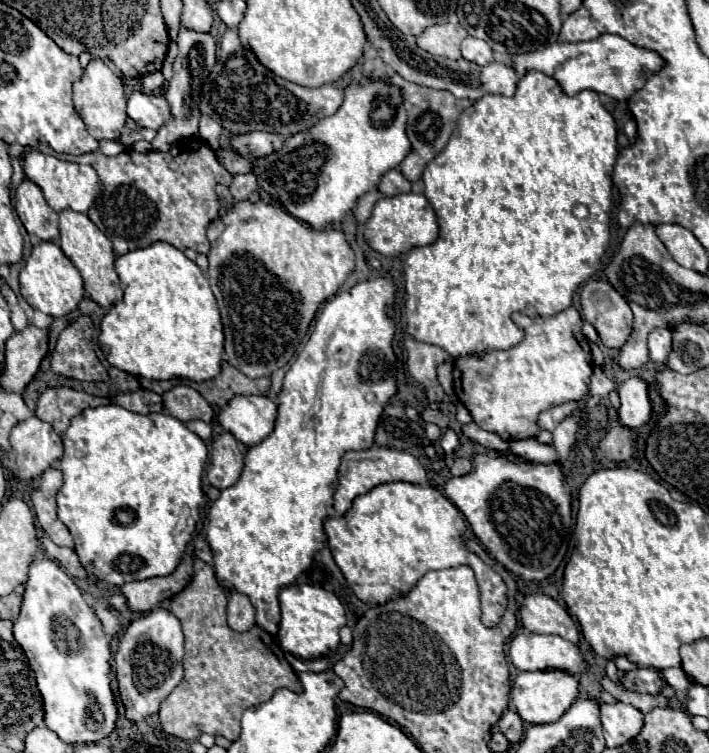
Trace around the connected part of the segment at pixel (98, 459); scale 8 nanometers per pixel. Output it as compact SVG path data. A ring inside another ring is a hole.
M107 404L75 416L63 434L63 444L65 454L59 462L63 486L57 492L57 514L73 534L75 552L83 568L111 586L169 576L177 568L199 520L201 478L209 460L205 442L169 414L137 414Z

